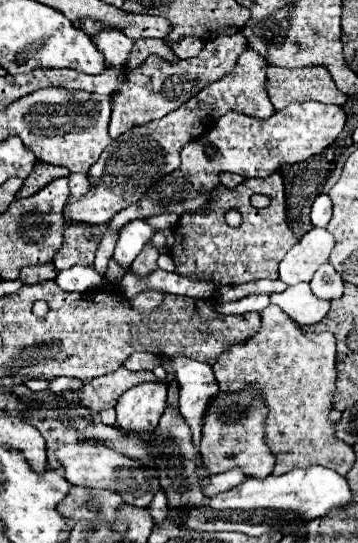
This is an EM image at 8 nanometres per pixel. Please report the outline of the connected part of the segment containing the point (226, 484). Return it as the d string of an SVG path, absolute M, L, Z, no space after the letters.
M232 468L230 472L222 472L222 474L214 474L212 482L204 486L204 493L207 496L214 496L220 492L228 491L238 484L242 484L248 476L244 476L244 472L240 472L240 468Z

